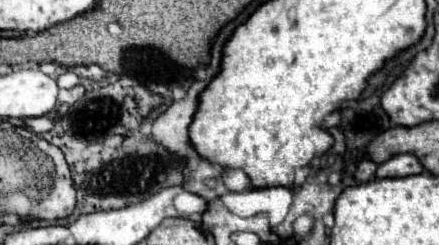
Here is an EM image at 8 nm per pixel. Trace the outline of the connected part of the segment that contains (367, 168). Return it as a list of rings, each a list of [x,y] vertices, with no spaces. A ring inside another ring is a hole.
[[[363,159],[357,167],[357,179],[359,181],[369,181],[375,177],[375,169],[377,169],[377,163],[373,163],[371,159]]]

